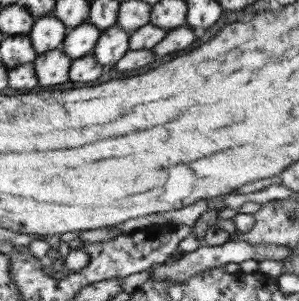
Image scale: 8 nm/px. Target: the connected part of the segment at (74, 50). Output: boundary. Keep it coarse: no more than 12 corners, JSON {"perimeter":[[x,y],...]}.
{"perimeter":[[81,23],[67,31],[59,48],[75,60],[91,53],[100,32]]}

